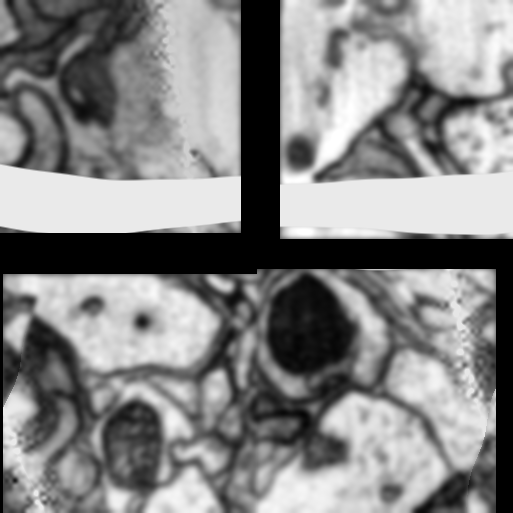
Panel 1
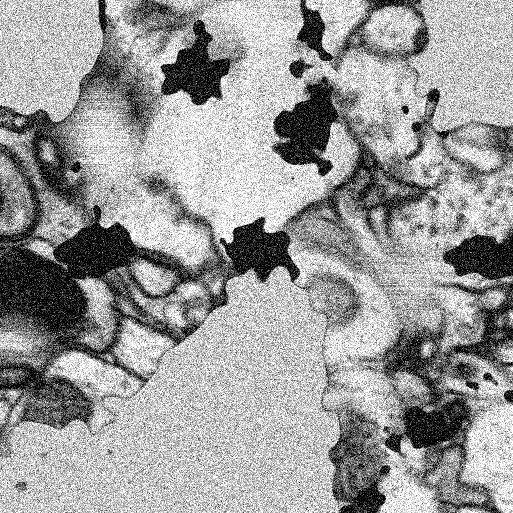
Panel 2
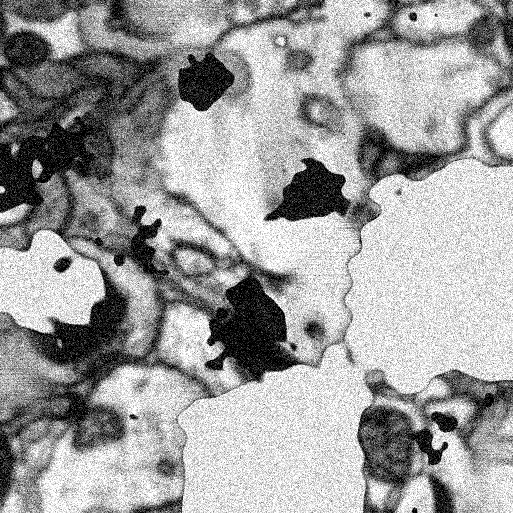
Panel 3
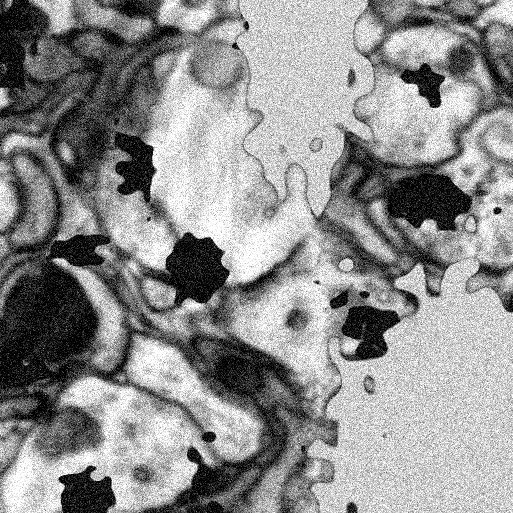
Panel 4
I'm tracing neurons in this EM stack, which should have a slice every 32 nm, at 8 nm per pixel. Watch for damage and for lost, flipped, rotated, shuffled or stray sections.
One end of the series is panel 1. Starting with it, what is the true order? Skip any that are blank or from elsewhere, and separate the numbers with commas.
1, 3, 4, 2

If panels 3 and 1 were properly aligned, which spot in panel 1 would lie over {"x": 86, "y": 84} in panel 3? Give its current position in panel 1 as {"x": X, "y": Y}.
{"x": 91, "y": 5}

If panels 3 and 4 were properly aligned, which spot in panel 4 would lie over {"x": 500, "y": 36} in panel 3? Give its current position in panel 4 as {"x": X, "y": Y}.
{"x": 479, "y": 62}

